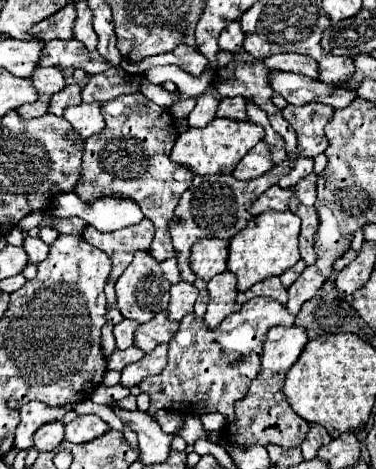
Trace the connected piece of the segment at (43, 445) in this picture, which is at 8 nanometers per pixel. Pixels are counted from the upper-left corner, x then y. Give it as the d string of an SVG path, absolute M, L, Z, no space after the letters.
M54 421L54 423L46 423L44 427L40 427L34 435L34 447L38 451L54 451L56 445L64 439L64 423L62 421Z

